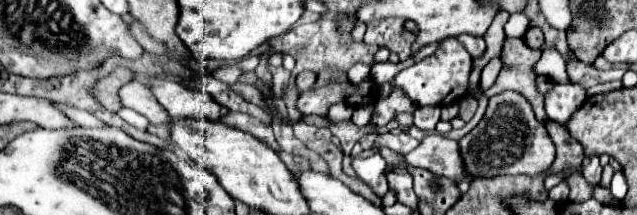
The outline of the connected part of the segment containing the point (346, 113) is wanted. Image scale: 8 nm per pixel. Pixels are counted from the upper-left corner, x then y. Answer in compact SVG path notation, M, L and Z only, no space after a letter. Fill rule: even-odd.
M336 103L332 105L328 112L328 118L332 122L341 122L350 120L353 114L354 108L344 103Z

